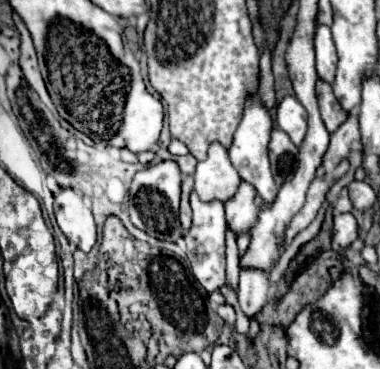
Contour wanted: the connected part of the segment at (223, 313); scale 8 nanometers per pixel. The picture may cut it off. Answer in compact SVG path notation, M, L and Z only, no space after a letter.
M222 304L222 306L218 306L218 316L226 322L226 326L230 326L230 328L234 328L234 320L236 320L236 312L234 312L234 308L232 306L228 306L228 304Z

